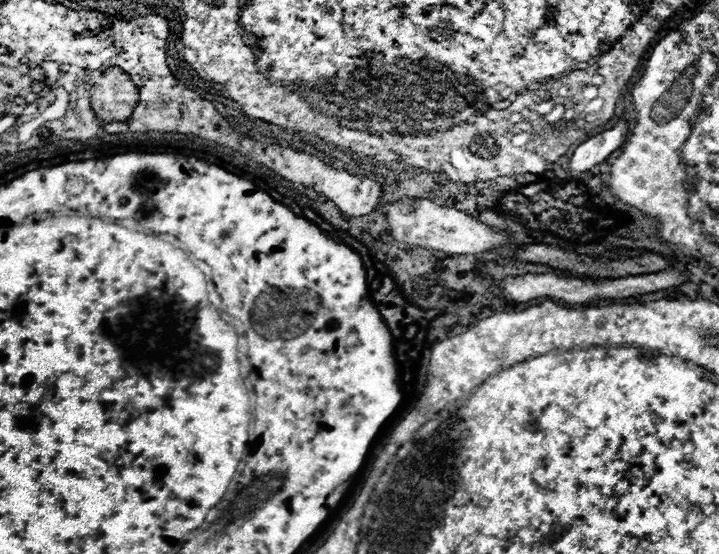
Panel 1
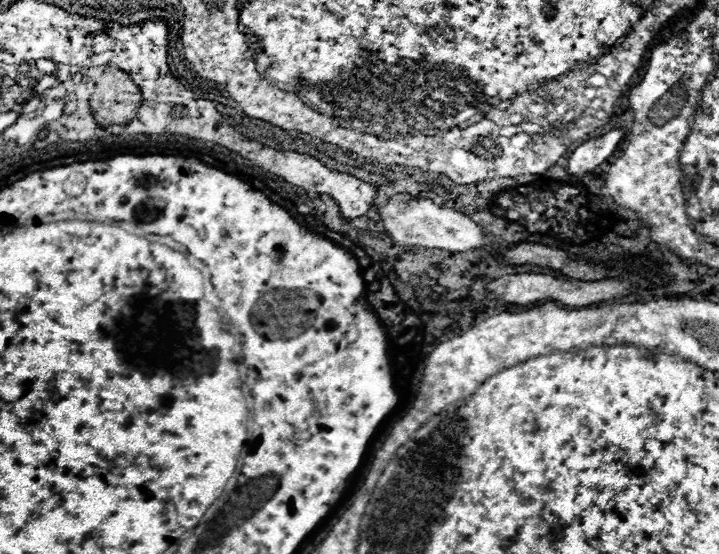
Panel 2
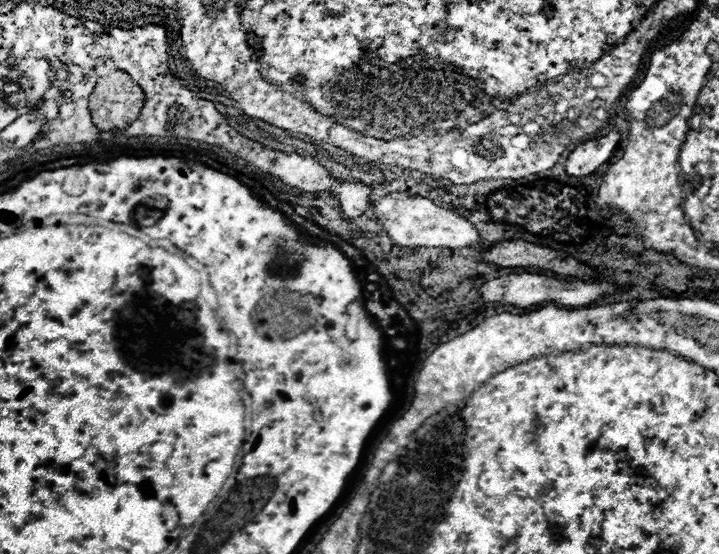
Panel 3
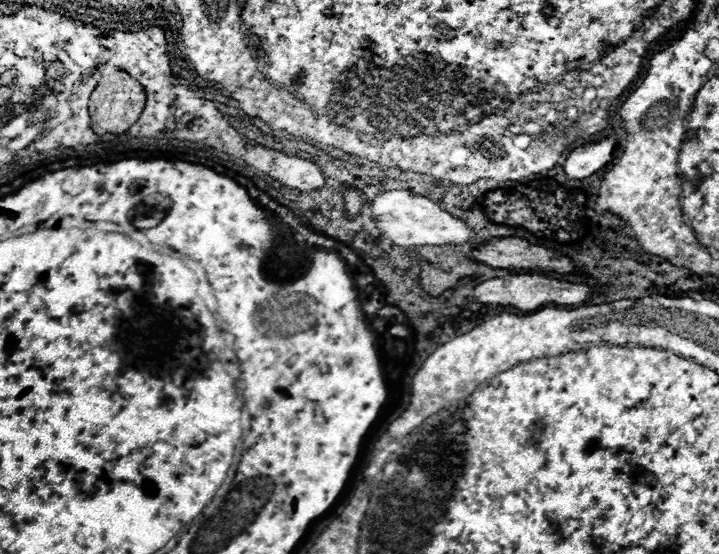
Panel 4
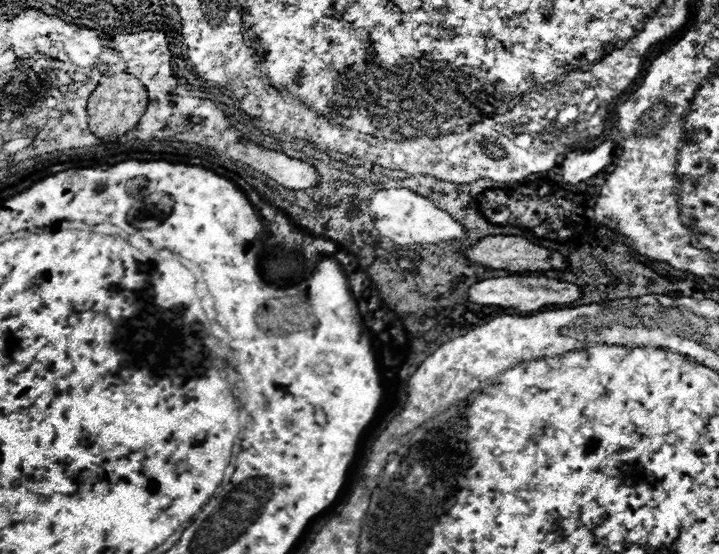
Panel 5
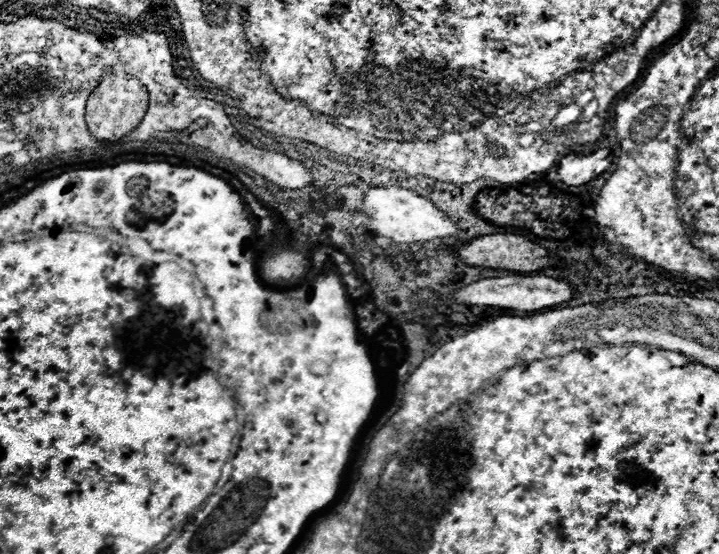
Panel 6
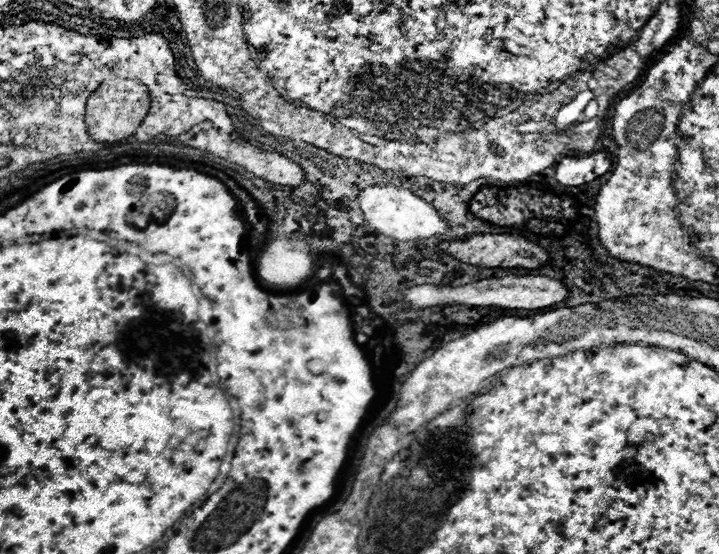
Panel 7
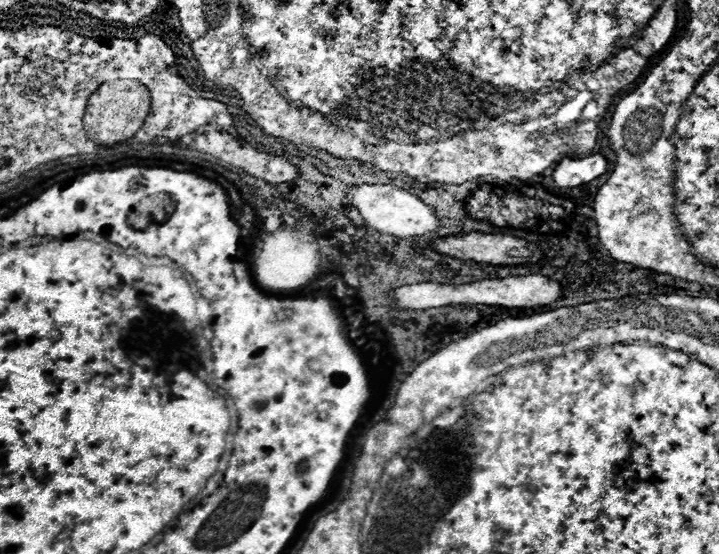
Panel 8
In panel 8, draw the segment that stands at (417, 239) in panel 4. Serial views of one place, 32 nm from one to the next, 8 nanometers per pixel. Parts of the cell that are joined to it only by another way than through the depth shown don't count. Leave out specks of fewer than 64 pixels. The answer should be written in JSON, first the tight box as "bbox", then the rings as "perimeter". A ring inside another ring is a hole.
{"bbox":[346,184,438,238],"perimeter":[[[360,184],[346,188],[346,198],[352,202],[352,206],[360,212],[362,220],[368,222],[374,230],[382,234],[392,234],[396,238],[410,238],[410,236],[422,236],[428,232],[436,232],[438,218],[434,216],[432,208],[428,208],[420,198],[410,194],[408,190],[402,190],[392,184]]]}

